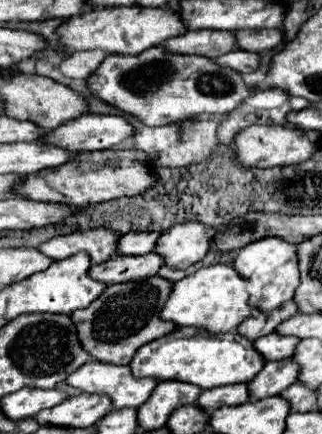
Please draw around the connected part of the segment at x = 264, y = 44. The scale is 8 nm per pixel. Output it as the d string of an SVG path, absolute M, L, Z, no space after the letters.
M246 29L246 31L238 31L236 35L238 35L238 47L254 53L270 51L284 39L282 29L258 29L258 31Z

